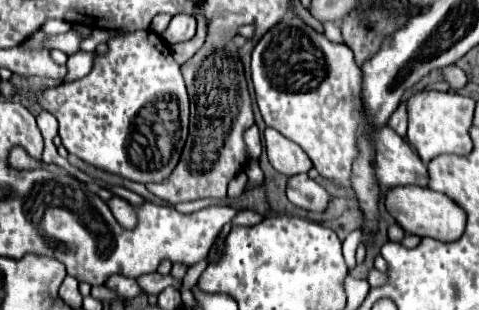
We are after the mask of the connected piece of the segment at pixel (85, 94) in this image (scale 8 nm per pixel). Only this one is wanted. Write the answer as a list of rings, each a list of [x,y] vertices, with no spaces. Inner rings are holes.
[[[134,31],[112,37],[104,55],[94,53],[92,71],[72,83],[36,93],[38,105],[52,113],[60,123],[60,137],[68,153],[82,161],[138,183],[164,181],[180,159],[188,135],[188,93],[180,73],[180,65],[172,57],[172,49],[154,31]]]

